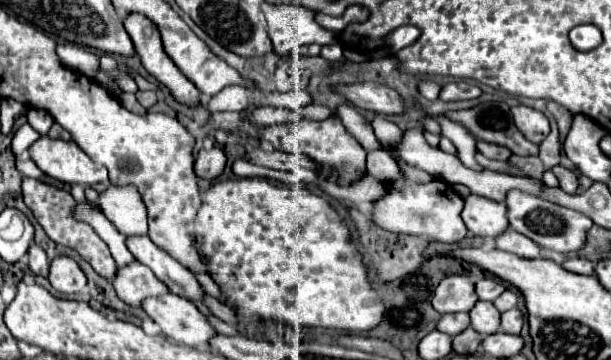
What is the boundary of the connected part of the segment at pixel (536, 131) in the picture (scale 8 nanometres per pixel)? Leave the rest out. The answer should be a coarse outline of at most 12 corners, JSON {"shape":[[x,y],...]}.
{"shape":[[514,106],[516,128],[534,144],[550,130],[548,118],[528,106]]}

